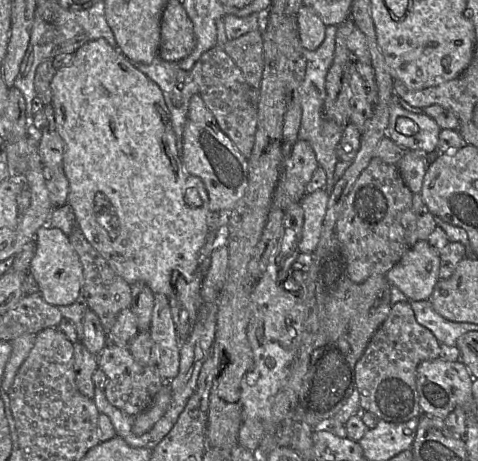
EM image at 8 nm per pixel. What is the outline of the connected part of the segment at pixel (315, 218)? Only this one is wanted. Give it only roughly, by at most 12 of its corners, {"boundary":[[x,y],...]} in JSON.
{"boundary":[[325,189],[306,194],[299,251],[312,254],[327,211]]}

